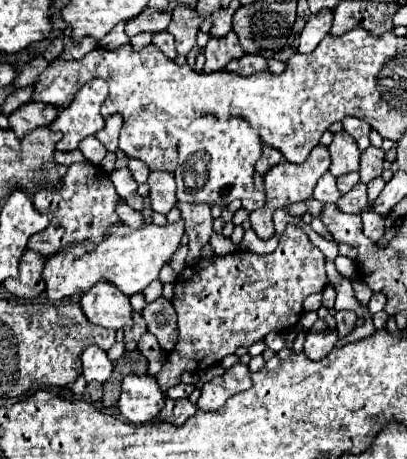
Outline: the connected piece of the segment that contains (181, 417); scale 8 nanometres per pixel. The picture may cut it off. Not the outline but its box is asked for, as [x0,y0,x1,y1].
[159,399,197,425]

